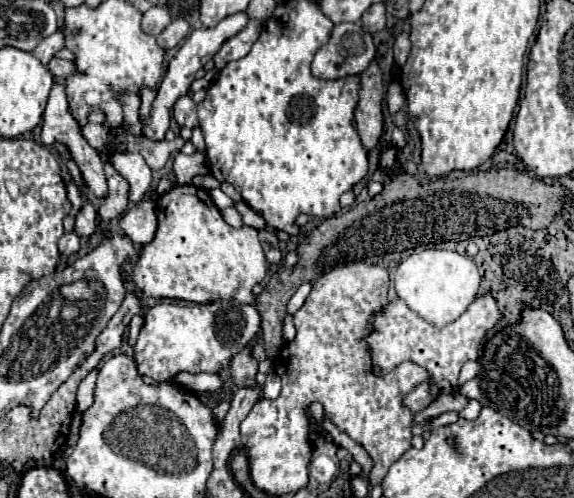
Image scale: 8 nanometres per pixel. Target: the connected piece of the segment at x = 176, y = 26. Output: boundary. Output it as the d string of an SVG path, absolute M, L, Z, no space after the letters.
M178 18L178 20L172 20L170 26L166 26L166 28L162 30L162 34L158 36L158 44L160 44L164 50L172 50L172 48L176 48L188 34L190 34L190 24L188 24L186 20Z

